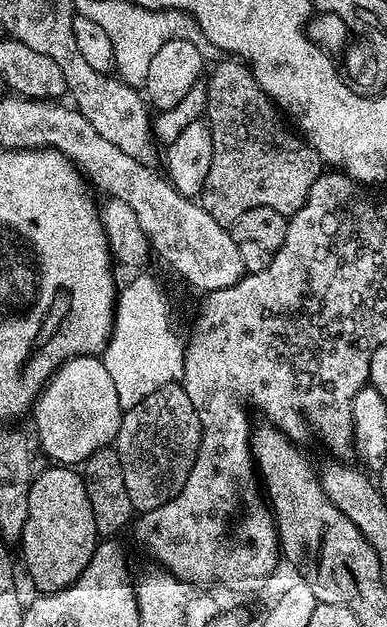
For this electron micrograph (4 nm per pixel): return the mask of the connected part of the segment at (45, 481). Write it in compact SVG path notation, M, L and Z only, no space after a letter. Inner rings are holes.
M59 464L49 465L49 470L44 470L35 475L32 479L32 487L29 490L29 518L25 522L25 530L22 532L18 541L18 546L24 549L24 566L28 569L28 574L32 577L32 582L37 586L37 591L45 594L53 594L58 590L65 590L67 586L74 584L78 580L78 576L86 568L86 564L90 564L92 554L98 545L98 535L96 525L94 524L94 512L90 504L90 496L86 496L86 488L84 487L83 477L75 469Z

